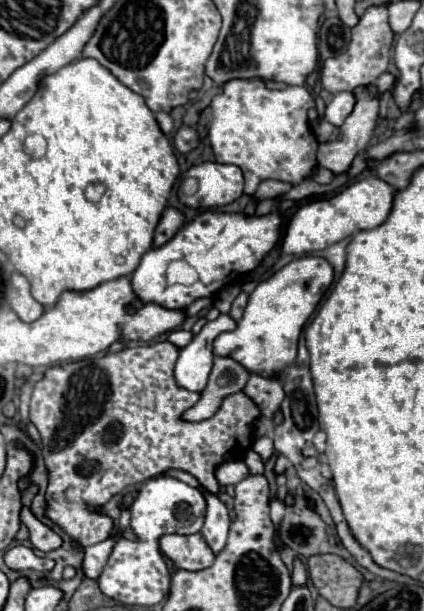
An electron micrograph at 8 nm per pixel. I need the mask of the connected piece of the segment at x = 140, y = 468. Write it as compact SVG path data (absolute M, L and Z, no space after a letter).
M172 342L126 348L114 354L106 354L102 358L52 366L44 372L44 378L34 384L30 400L30 420L42 436L42 454L50 472L46 514L80 544L92 546L110 536L112 520L98 514L98 508L106 504L114 494L118 494L124 486L128 486L128 482L146 482L164 474L168 468L178 468L196 476L208 492L218 494L220 484L216 480L216 468L228 460L244 460L246 452L252 448L260 410L256 402L248 398L242 390L226 396L218 412L208 420L180 420L180 414L200 400L200 392L190 392L176 384L174 364L178 354L180 348Z

